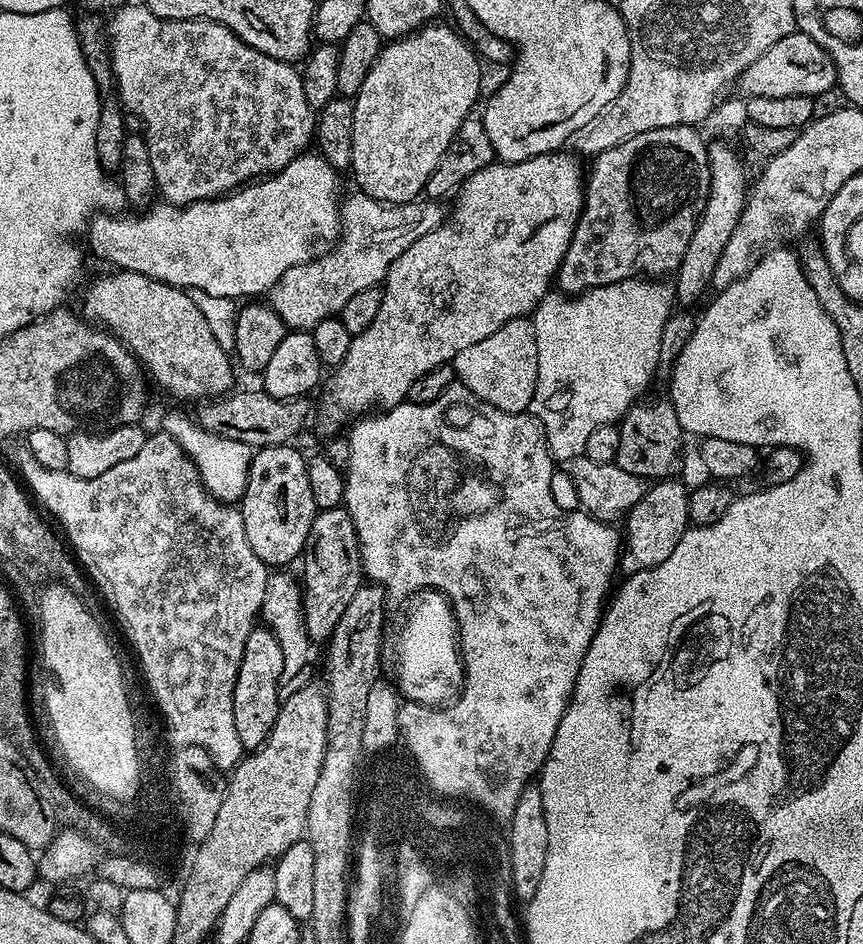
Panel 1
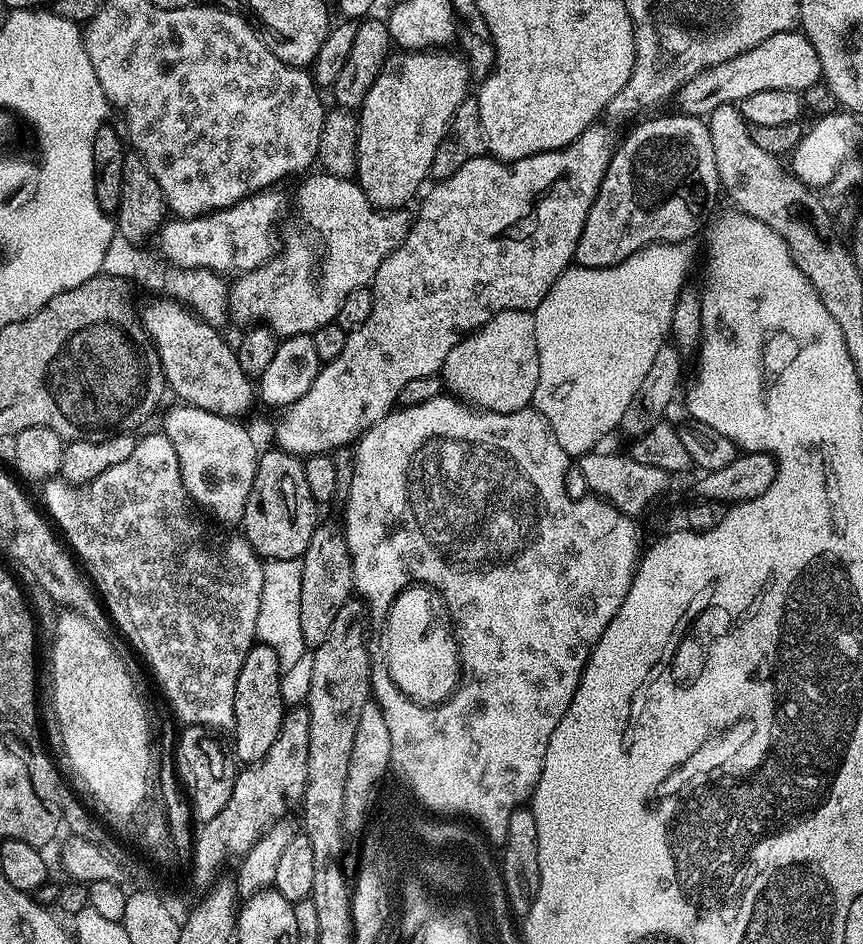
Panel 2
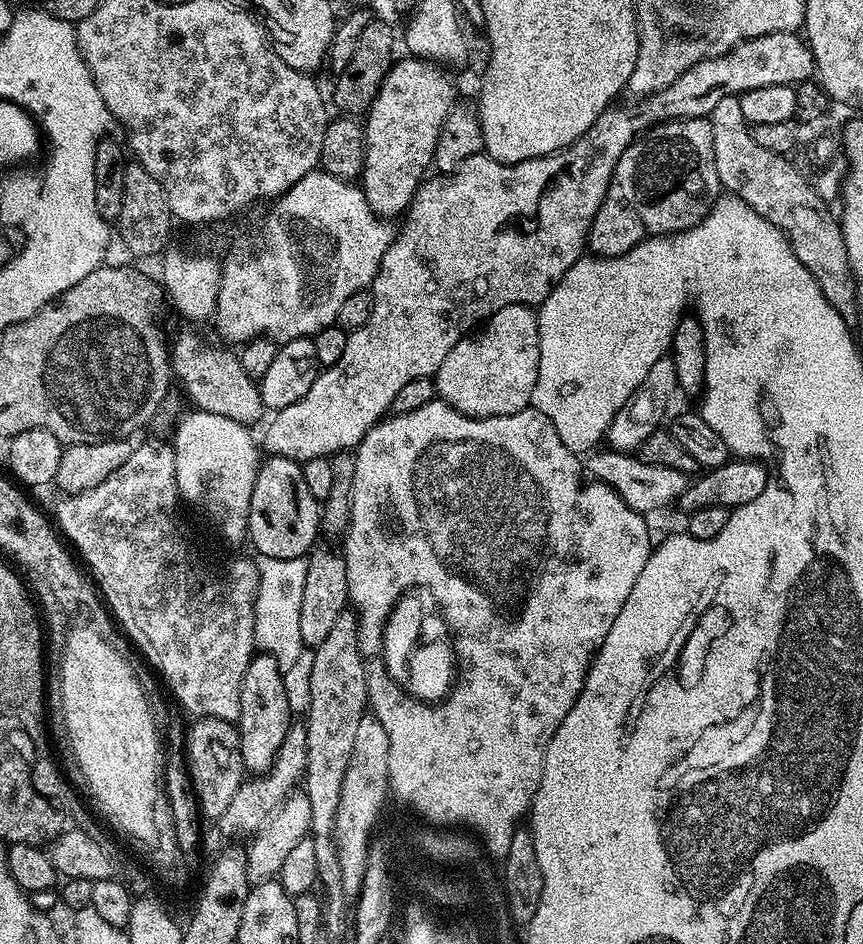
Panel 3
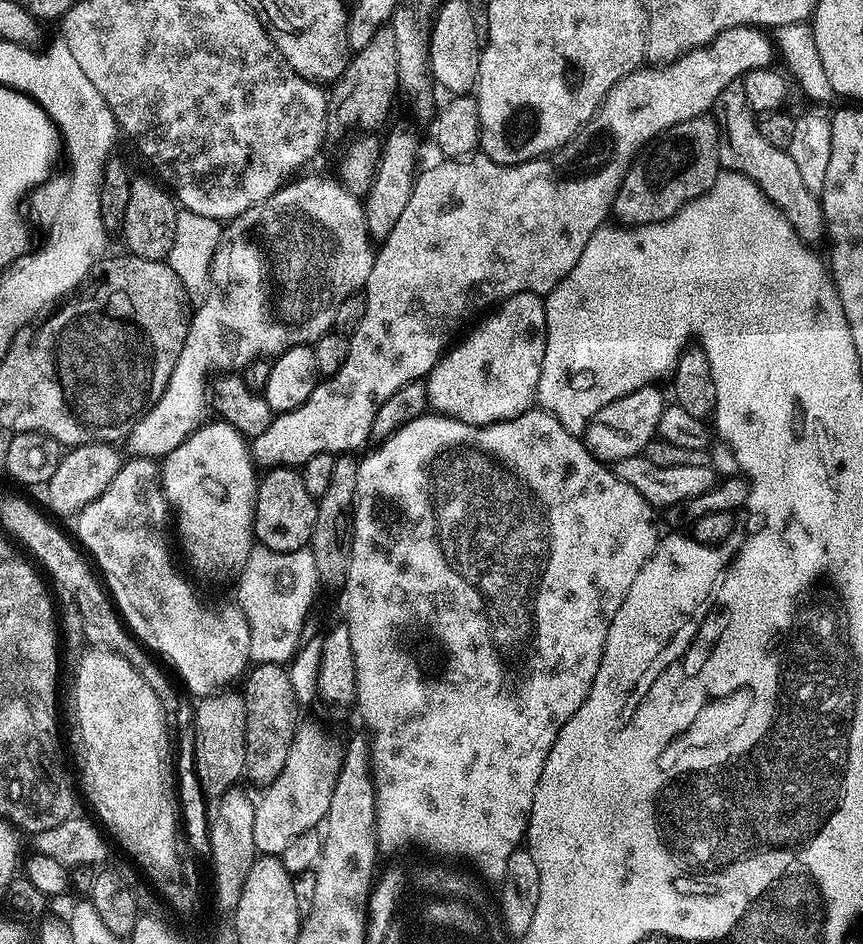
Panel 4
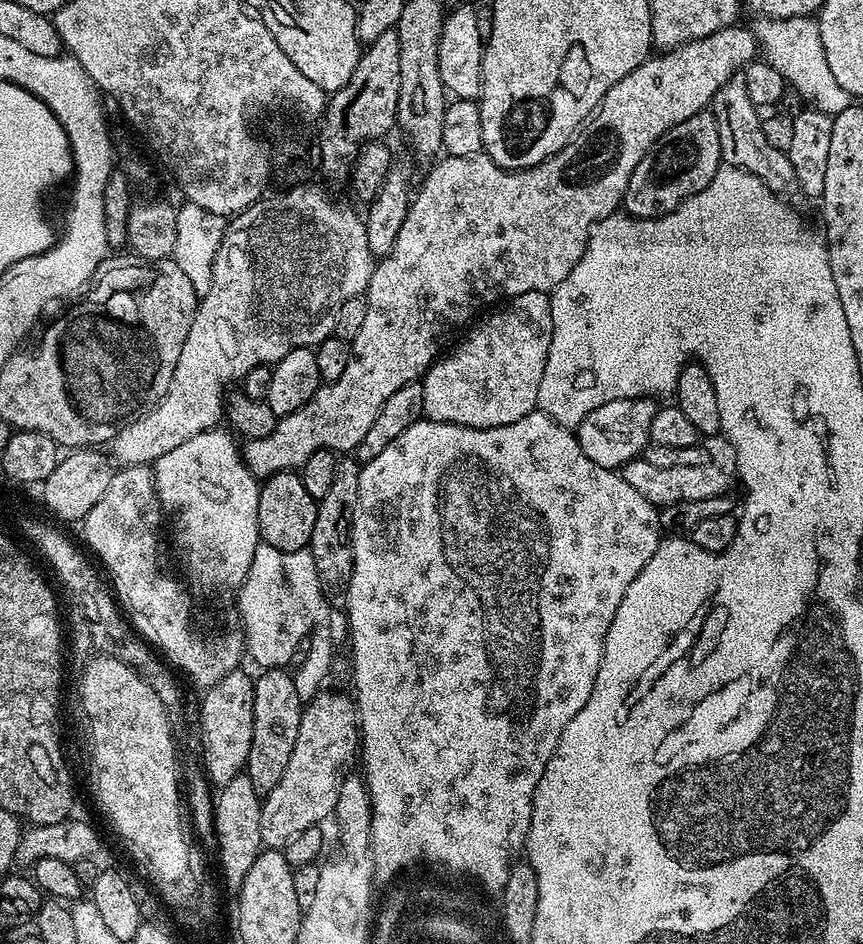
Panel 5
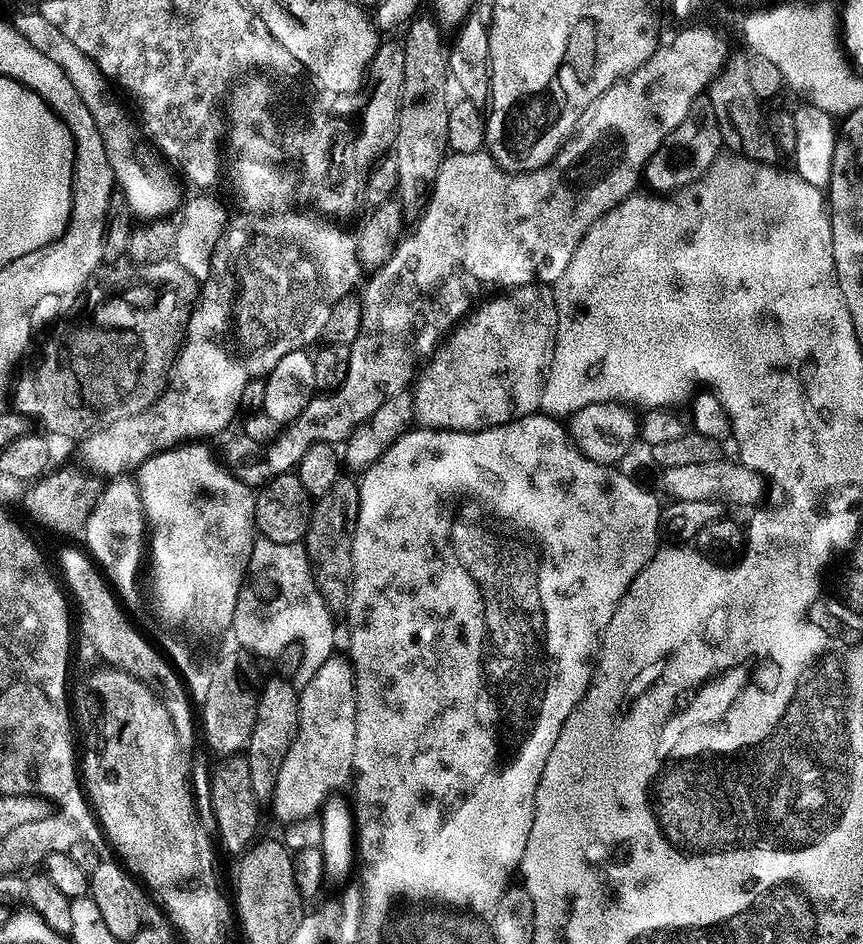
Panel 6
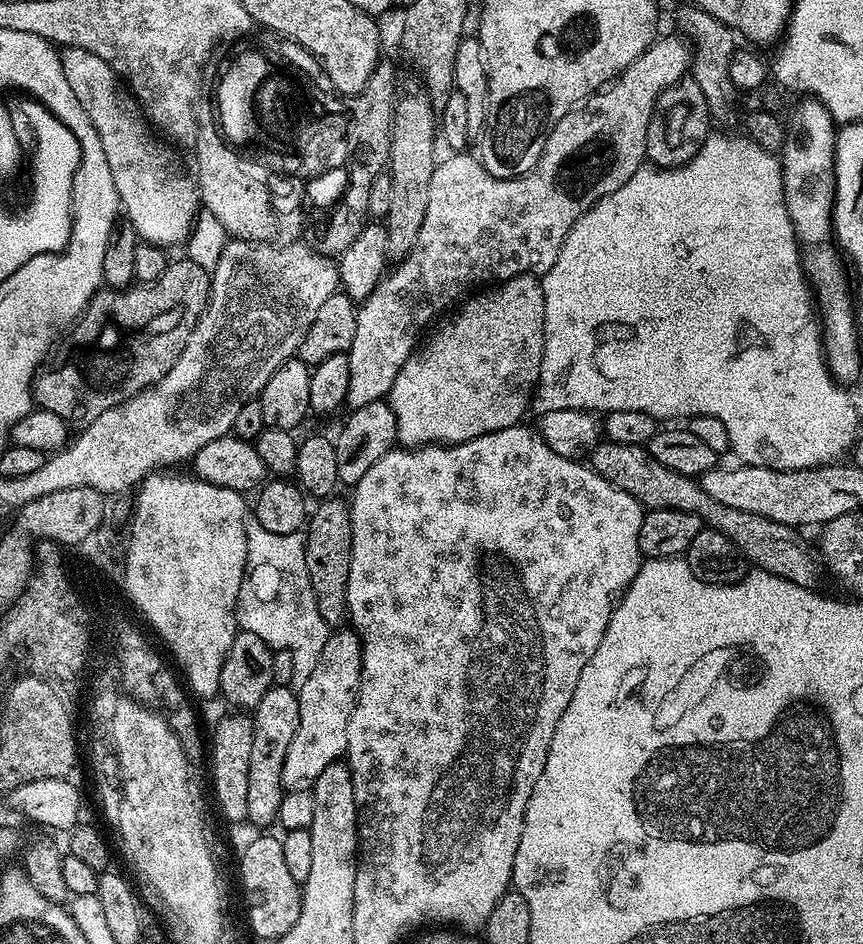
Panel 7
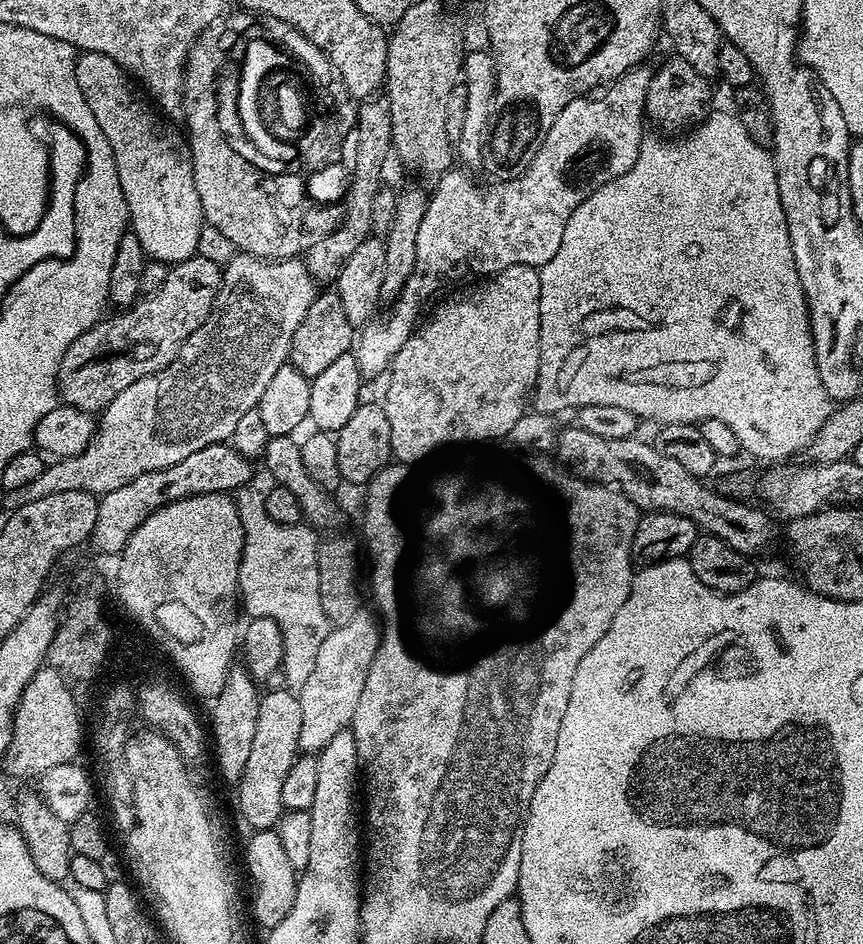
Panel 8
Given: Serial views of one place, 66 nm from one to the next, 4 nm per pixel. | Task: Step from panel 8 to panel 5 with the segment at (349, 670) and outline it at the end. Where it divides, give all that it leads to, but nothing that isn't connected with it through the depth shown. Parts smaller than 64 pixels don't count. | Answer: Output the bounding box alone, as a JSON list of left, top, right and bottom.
[260,692,358,850]

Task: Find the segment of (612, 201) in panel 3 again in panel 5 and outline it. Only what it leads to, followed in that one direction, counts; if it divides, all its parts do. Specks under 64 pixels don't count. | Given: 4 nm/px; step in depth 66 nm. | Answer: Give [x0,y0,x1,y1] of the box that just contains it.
[622,111,722,218]

